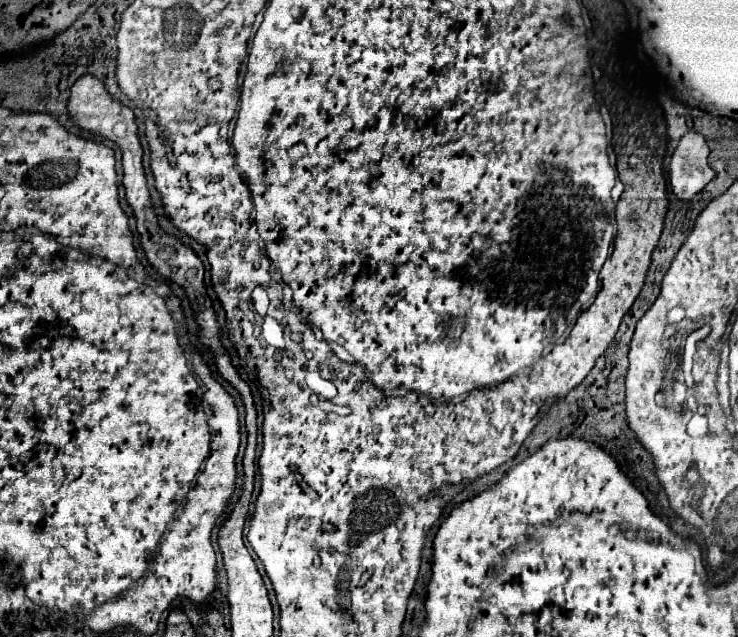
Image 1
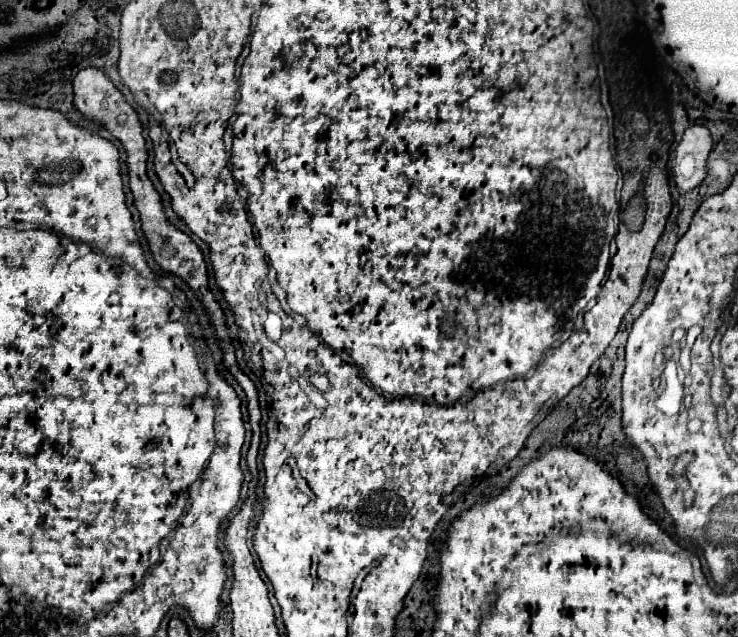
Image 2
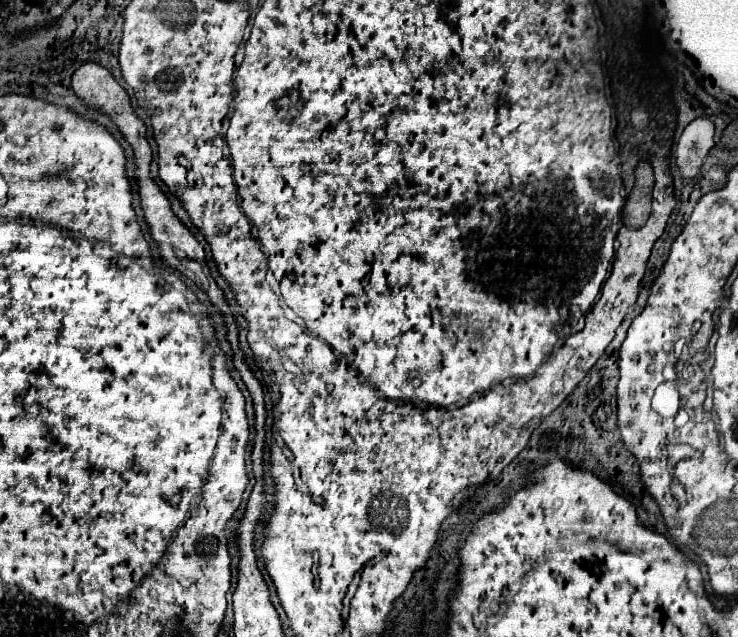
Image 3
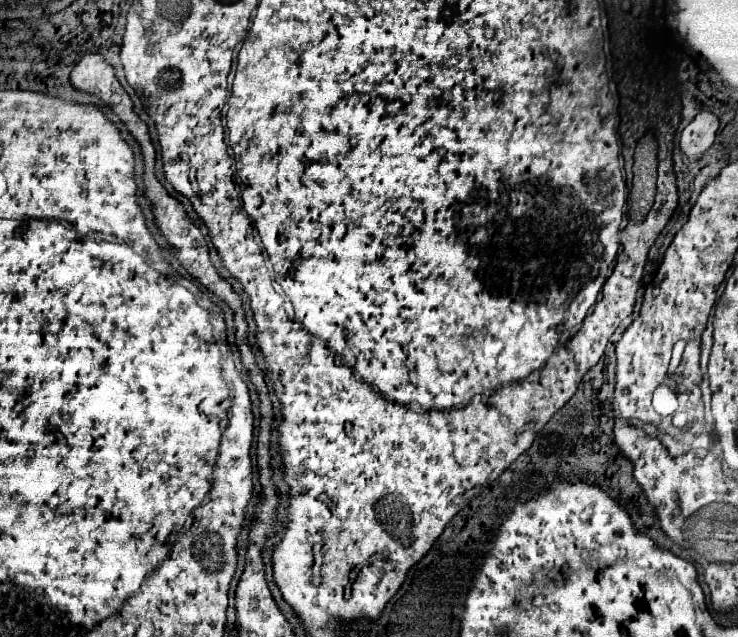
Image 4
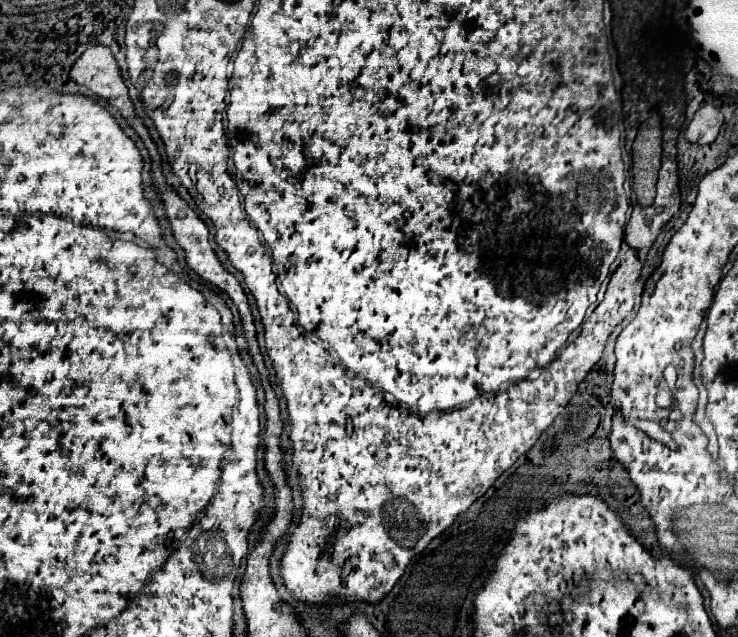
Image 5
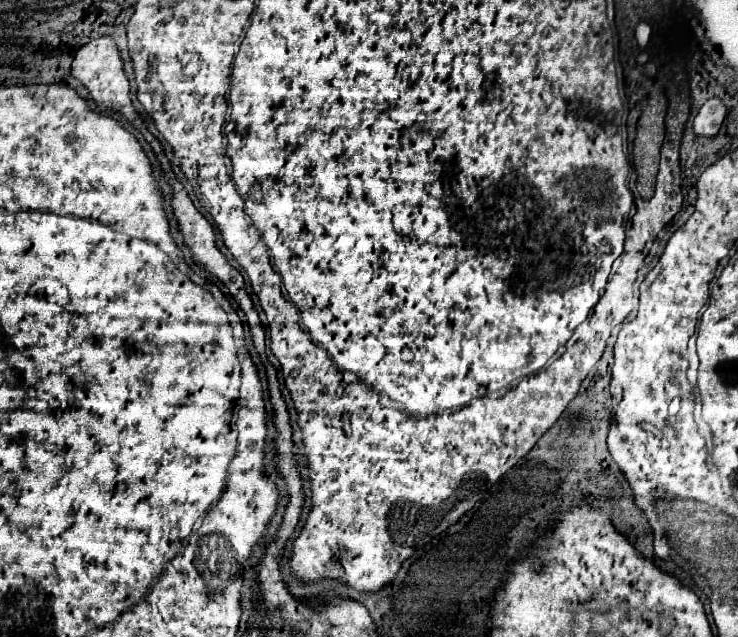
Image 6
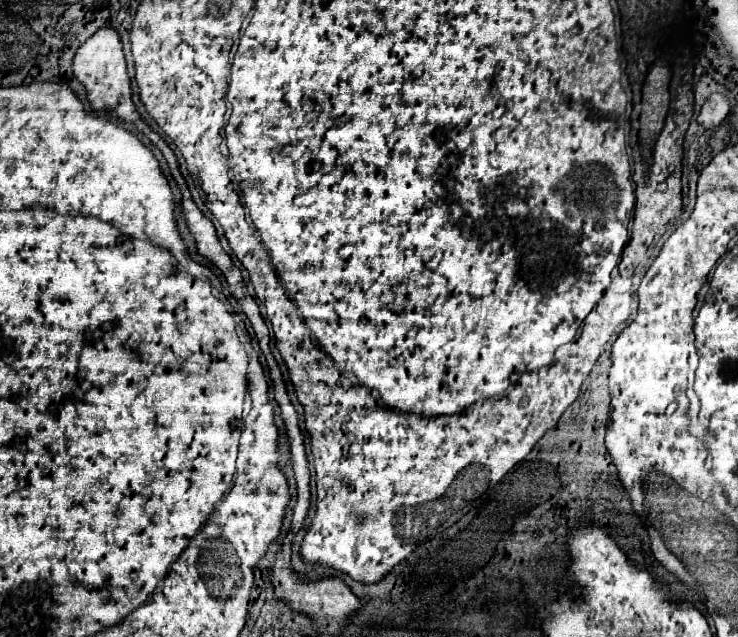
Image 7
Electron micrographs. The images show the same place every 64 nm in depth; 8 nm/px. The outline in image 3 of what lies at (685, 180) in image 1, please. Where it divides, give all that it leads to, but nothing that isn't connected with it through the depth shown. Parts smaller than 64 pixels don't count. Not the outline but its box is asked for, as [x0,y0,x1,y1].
[676,116,716,178]

